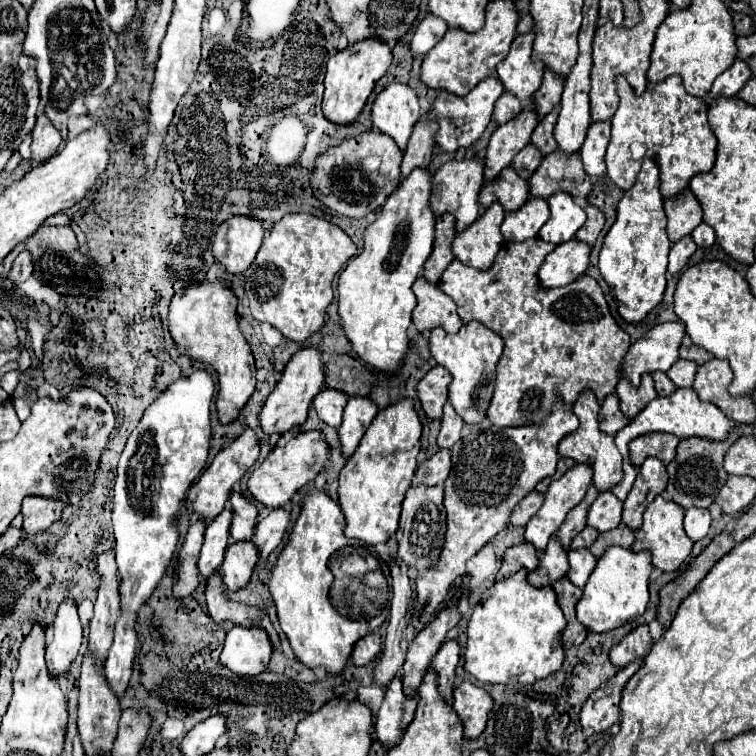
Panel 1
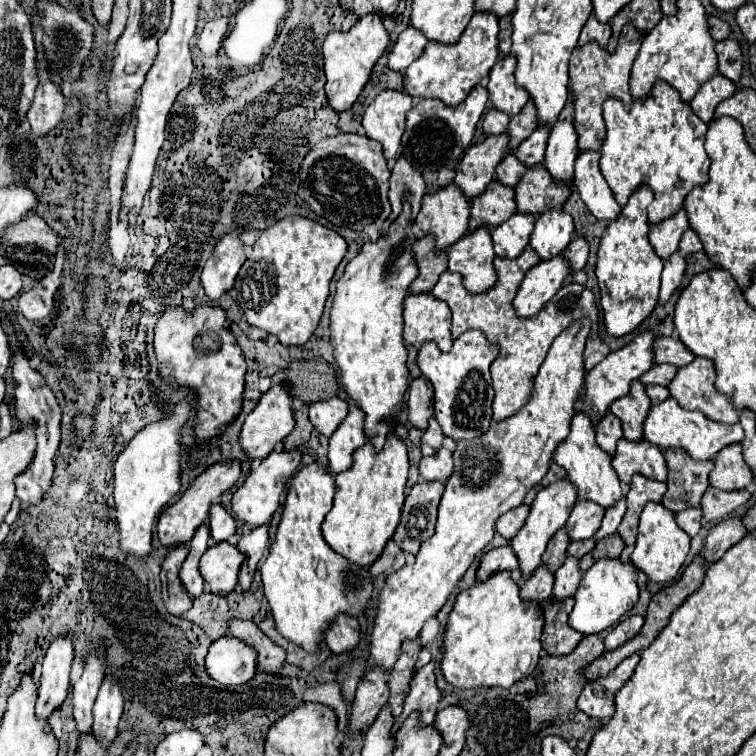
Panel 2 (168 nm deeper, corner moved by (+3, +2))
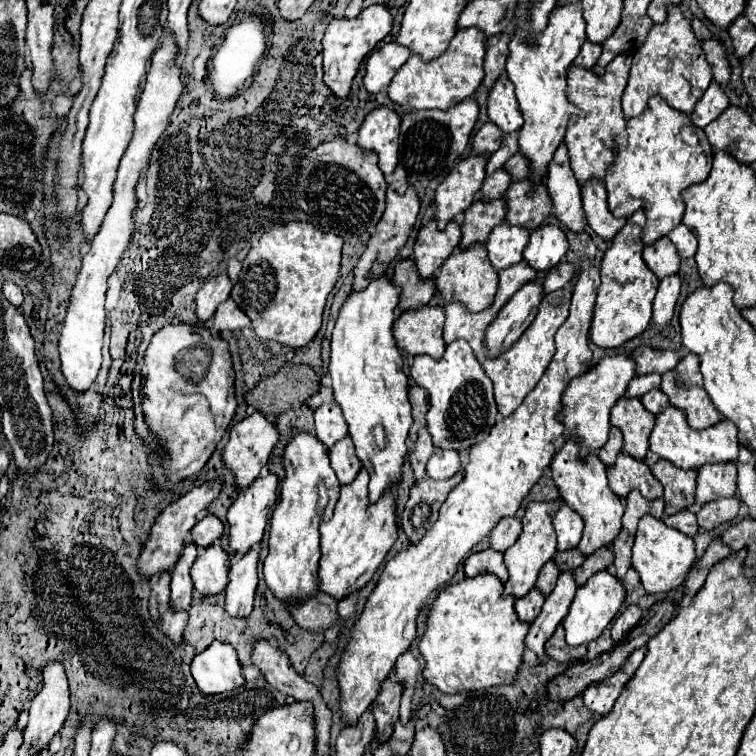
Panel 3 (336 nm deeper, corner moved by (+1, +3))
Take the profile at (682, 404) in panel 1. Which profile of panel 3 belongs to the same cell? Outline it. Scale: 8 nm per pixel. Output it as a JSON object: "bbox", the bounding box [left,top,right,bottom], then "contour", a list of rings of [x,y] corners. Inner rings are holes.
{"bbox":[650,407,738,469],"contour":[[[666,407],[658,417],[656,417],[656,425],[654,425],[654,431],[650,435],[650,449],[662,457],[662,459],[668,459],[670,463],[674,463],[676,467],[682,467],[682,469],[700,469],[702,465],[706,463],[720,463],[720,461],[736,461],[736,455],[738,455],[738,427],[728,421],[728,419],[722,419],[720,423],[708,427],[708,429],[692,429],[688,425],[688,419],[686,419],[686,413],[676,407]]]}

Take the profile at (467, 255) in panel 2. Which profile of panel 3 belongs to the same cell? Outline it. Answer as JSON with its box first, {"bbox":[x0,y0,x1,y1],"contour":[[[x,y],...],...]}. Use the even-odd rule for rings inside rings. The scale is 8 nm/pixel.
{"bbox":[436,243,498,311],"contour":[[[474,243],[468,249],[458,249],[444,261],[444,265],[440,267],[440,273],[436,275],[438,291],[446,299],[456,299],[456,301],[466,303],[470,311],[482,311],[488,305],[492,305],[496,287],[498,287],[498,273],[490,265],[492,263],[488,259],[488,251],[482,243]]]}

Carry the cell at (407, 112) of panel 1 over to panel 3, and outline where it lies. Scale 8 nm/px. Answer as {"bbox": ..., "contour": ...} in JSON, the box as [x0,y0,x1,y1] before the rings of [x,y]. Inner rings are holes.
{"bbox":[358,107,400,175],"contour":[[[376,107],[370,111],[360,127],[358,145],[378,153],[378,165],[384,175],[390,175],[398,163],[398,135],[400,117],[390,107]]]}

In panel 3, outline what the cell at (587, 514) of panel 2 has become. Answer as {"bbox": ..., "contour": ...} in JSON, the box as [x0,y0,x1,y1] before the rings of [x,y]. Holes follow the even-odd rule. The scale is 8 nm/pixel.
{"bbox":[554,503,584,549],"contour":[[[564,503],[560,507],[560,511],[556,513],[554,527],[556,527],[556,535],[558,535],[558,549],[572,549],[582,539],[584,519]]]}

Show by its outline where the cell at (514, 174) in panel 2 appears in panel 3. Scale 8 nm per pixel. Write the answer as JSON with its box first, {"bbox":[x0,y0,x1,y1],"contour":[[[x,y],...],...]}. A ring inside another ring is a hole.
{"bbox":[482,169,512,199],"contour":[[[506,169],[494,171],[490,177],[486,177],[482,187],[482,197],[486,199],[502,199],[506,195],[506,189],[512,183],[512,175]]]}

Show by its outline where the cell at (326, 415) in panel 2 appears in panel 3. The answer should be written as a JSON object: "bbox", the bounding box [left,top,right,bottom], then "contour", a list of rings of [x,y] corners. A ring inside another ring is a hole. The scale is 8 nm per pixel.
{"bbox":[314,403,348,447],"contour":[[[336,403],[320,405],[314,411],[314,423],[316,423],[316,437],[326,447],[332,447],[338,439],[342,439],[348,433],[348,423],[344,421],[342,409]]]}

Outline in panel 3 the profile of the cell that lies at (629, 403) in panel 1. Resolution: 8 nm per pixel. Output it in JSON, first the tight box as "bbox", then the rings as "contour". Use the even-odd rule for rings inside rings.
{"bbox":[610,397,656,459],"contour":[[[620,397],[612,407],[610,423],[624,433],[624,451],[636,459],[644,459],[648,451],[648,439],[654,427],[656,415],[644,409],[640,399]]]}

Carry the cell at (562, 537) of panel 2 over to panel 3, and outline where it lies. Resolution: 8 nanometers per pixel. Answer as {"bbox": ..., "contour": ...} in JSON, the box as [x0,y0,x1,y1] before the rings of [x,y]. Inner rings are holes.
{"bbox":[536,559,558,595],"contour":[[[550,559],[550,561],[546,561],[544,563],[544,567],[540,569],[540,573],[538,573],[538,581],[536,581],[536,587],[544,593],[544,595],[550,595],[550,591],[554,589],[554,585],[556,585],[556,579],[558,579],[558,565],[554,563],[554,559]]]}

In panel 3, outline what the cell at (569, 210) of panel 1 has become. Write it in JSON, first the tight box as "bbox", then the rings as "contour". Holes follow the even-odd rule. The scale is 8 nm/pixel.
{"bbox":[524,225,568,271],"contour":[[[540,225],[530,235],[530,243],[524,249],[524,261],[536,271],[548,271],[560,263],[568,251],[568,239],[558,225]]]}

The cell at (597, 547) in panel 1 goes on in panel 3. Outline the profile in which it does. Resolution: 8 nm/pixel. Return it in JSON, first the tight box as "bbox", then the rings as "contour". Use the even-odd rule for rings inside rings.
{"bbox":[574,545,614,585],"contour":[[[610,545],[598,549],[598,551],[592,553],[590,557],[586,557],[586,561],[584,561],[578,569],[574,569],[576,583],[578,583],[578,585],[584,585],[584,581],[586,581],[590,575],[594,575],[594,573],[600,571],[600,569],[606,569],[608,565],[612,565],[612,561],[614,561],[614,551],[612,551]]]}

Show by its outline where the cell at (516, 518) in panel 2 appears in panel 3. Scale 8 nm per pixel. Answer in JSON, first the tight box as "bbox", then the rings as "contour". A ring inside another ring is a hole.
{"bbox":[490,517,522,551],"contour":[[[518,517],[500,519],[500,523],[492,529],[490,547],[496,551],[506,551],[510,545],[514,545],[520,531],[522,531],[522,521]]]}

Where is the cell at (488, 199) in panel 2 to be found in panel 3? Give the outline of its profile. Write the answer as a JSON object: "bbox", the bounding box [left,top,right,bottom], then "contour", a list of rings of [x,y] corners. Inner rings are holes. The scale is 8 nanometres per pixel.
{"bbox":[460,199,508,249],"contour":[[[478,199],[478,201],[474,201],[464,213],[460,247],[464,249],[472,243],[484,243],[488,239],[490,231],[506,219],[506,211],[508,209],[506,209],[504,199],[494,199],[494,201]]]}

